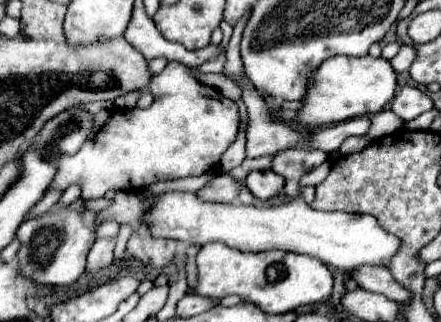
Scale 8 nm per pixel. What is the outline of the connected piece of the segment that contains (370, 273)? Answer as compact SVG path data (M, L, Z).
M358 266L350 272L350 278L354 278L362 290L384 294L386 298L398 304L410 300L410 292L402 288L398 282L394 282L392 274L382 266Z

